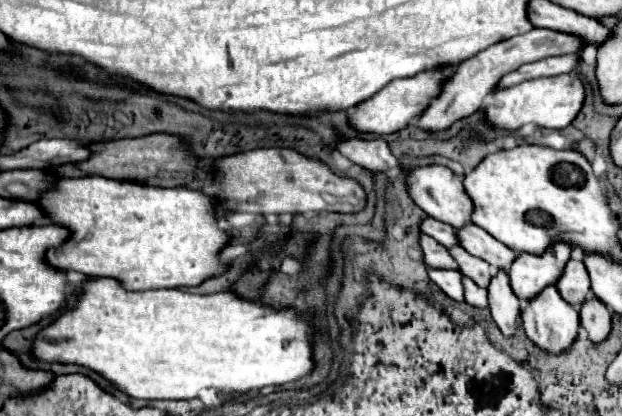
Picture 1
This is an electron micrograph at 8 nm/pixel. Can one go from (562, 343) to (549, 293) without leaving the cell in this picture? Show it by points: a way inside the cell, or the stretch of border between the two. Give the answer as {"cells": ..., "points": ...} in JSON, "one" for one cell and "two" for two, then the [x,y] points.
{"cells":"one","points":[[566,318]]}

